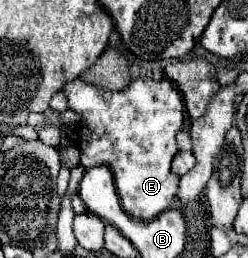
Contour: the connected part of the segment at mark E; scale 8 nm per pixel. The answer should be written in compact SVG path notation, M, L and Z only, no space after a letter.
M139 77L121 91L105 91L103 87L93 87L91 83L73 79L65 83L63 93L69 101L69 109L81 117L81 121L77 123L77 133L79 133L77 147L81 151L81 165L85 169L95 165L111 167L121 205L131 217L153 219L165 209L169 209L179 187L179 175L171 173L171 159L179 151L175 143L175 135L183 127L183 119L185 119L185 111L183 111L185 105L181 103L181 93L175 87L175 83L169 79L155 81L151 77Z

